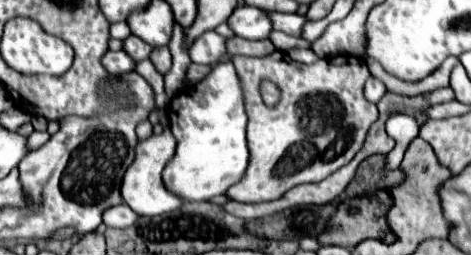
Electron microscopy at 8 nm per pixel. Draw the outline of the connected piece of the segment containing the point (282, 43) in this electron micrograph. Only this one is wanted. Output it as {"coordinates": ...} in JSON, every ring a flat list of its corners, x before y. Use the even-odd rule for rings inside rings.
{"coordinates":[[272,31,270,35,268,35,268,39,274,43,274,47,276,49,280,49,280,51,288,51,288,49,292,49,292,47,310,47,310,43,306,43,306,41,302,41,302,39,294,39,294,37,290,37,290,35,286,35,286,33,280,33,280,31]]}

